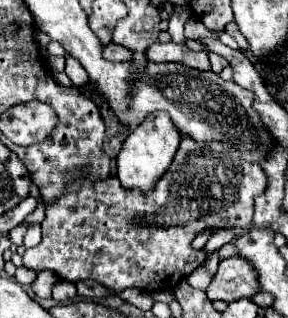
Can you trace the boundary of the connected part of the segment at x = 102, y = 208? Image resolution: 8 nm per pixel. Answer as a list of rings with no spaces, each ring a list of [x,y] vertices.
[[[181,138],[179,150],[167,170],[167,174],[163,174],[163,178],[159,178],[159,182],[155,184],[155,190],[151,190],[151,194],[139,194],[139,190],[123,190],[123,186],[119,184],[117,178],[105,178],[103,182],[71,182],[71,186],[67,186],[67,190],[63,190],[63,194],[59,198],[55,198],[55,202],[51,202],[51,206],[45,206],[45,220],[41,224],[43,228],[43,240],[39,246],[25,250],[23,254],[23,266],[35,270],[35,272],[43,272],[43,270],[51,270],[55,272],[59,278],[65,278],[69,282],[79,282],[85,278],[93,278],[99,284],[121,292],[125,288],[137,288],[143,292],[157,292],[157,290],[173,290],[175,286],[179,286],[179,282],[189,276],[193,270],[197,270],[199,266],[203,266],[207,254],[205,250],[193,250],[191,242],[193,238],[203,232],[205,228],[227,228],[227,226],[249,226],[253,222],[253,200],[255,196],[259,196],[267,186],[267,178],[265,172],[261,170],[259,164],[255,162],[243,162],[241,154],[233,148],[233,146],[223,146],[223,142],[195,142],[193,138]]]

